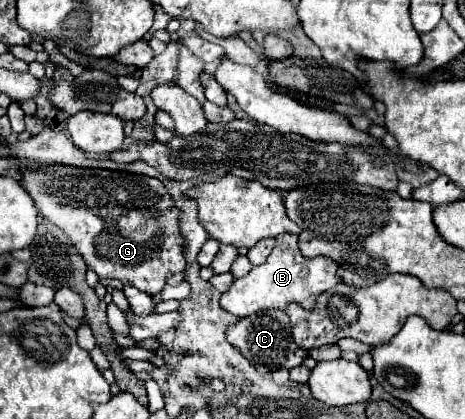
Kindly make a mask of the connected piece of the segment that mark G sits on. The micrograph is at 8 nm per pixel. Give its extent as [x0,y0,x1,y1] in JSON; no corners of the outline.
[19,161,185,295]

